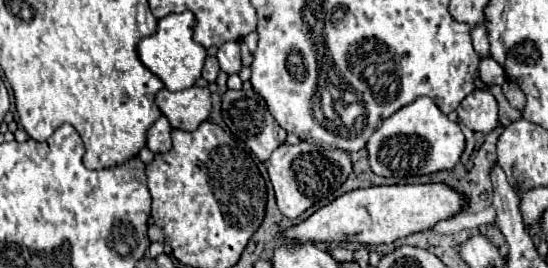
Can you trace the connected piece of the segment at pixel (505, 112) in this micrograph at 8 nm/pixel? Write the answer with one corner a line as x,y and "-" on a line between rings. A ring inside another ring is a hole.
478,73
477,76
475,76
475,86
482,90
489,90
489,92
495,96
495,100
497,100
497,104
499,104
499,122
501,122
503,126
507,126
507,124
511,124
513,120
521,118
521,112
519,112
519,110
515,110
515,108
507,102
507,98
503,96
503,92
501,92
501,88
499,88
499,86
485,86
481,82

